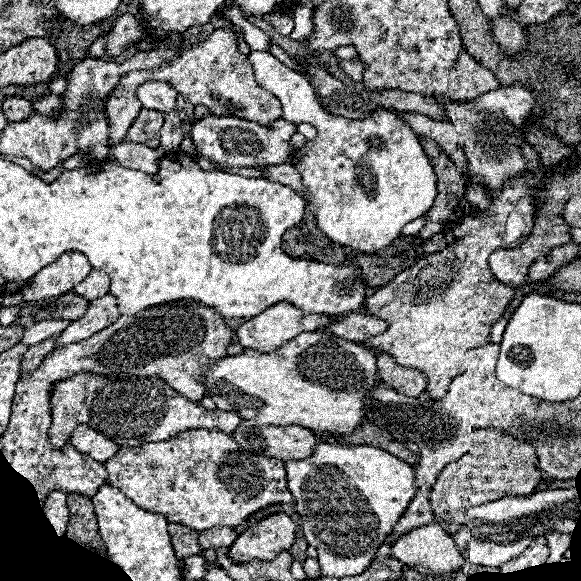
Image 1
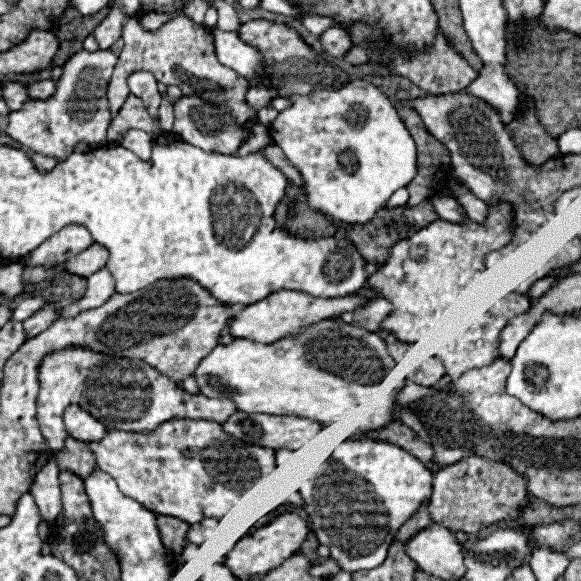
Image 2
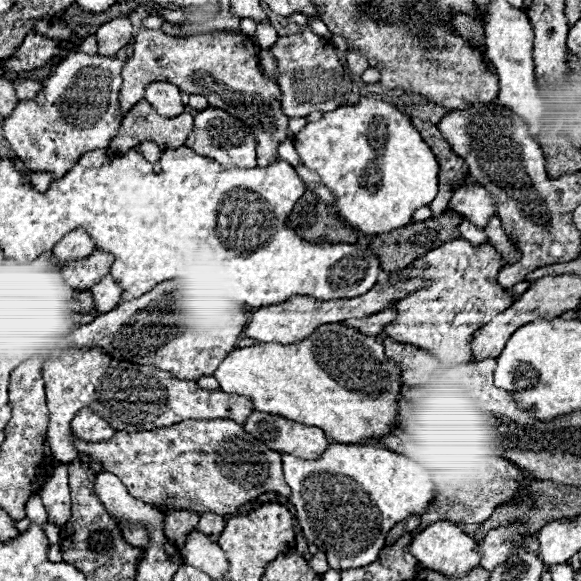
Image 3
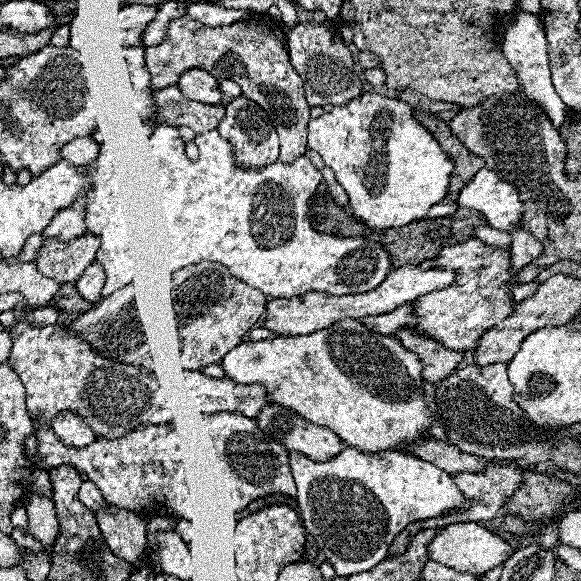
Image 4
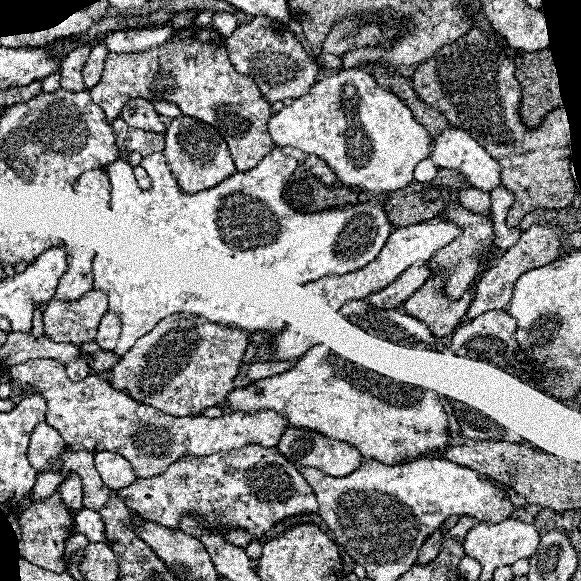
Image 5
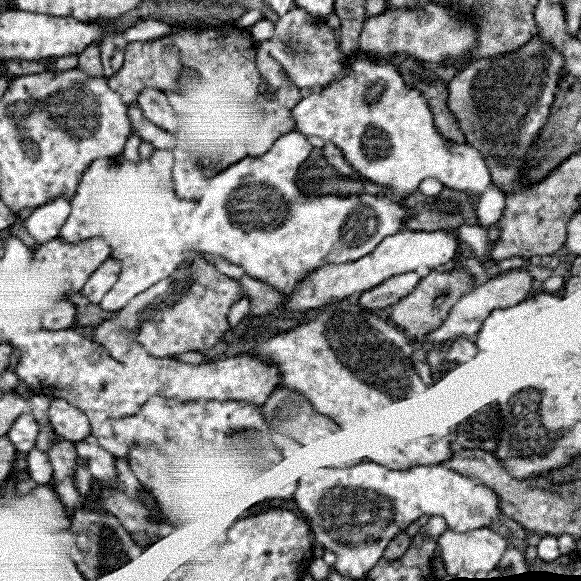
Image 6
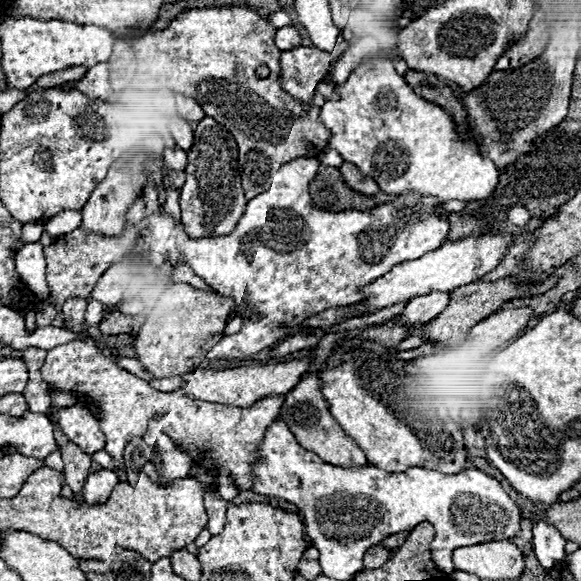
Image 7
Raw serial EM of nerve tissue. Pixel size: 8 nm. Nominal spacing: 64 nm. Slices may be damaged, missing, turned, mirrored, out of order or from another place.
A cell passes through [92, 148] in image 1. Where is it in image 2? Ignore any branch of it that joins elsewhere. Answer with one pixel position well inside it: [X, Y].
[80, 110]

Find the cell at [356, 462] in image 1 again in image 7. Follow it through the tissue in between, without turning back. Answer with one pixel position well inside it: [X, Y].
[346, 511]

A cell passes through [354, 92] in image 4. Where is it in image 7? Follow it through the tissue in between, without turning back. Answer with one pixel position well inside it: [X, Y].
[303, 72]

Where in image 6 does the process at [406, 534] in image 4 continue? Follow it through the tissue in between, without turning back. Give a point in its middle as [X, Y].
[400, 544]

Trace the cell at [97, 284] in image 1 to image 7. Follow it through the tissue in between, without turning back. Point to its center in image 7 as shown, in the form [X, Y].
[74, 261]

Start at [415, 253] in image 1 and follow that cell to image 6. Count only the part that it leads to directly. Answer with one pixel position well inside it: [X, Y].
[452, 209]

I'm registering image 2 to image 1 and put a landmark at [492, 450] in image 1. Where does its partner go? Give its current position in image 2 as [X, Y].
[493, 472]

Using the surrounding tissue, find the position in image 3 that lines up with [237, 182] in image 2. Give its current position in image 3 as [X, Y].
[249, 191]

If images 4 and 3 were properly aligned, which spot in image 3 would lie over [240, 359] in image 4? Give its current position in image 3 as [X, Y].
[232, 368]

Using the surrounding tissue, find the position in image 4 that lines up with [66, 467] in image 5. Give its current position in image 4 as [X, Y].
[23, 418]

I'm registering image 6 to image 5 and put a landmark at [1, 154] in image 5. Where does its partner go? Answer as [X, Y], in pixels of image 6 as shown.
[7, 124]

